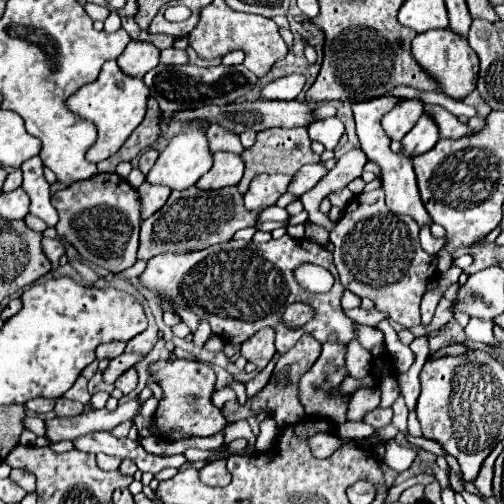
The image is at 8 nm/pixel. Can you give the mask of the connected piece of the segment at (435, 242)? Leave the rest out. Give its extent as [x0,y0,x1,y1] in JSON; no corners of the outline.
[421,226,445,256]

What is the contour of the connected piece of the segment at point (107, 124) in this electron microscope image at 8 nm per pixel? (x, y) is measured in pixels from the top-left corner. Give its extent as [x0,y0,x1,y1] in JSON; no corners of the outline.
[67,62,149,164]

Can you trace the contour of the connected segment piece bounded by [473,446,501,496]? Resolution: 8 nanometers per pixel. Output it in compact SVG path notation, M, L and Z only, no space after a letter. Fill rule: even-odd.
M497 446L493 452L491 452L491 456L487 456L487 460L483 462L483 468L479 470L479 476L473 480L473 484L475 484L475 488L483 494L483 496L491 496L493 492L491 492L491 478L493 478L493 462L495 462L495 458L499 456L499 452L501 452L501 448Z

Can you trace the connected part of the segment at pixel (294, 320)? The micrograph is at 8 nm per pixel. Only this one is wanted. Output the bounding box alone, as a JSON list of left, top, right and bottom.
[283,302,313,326]

